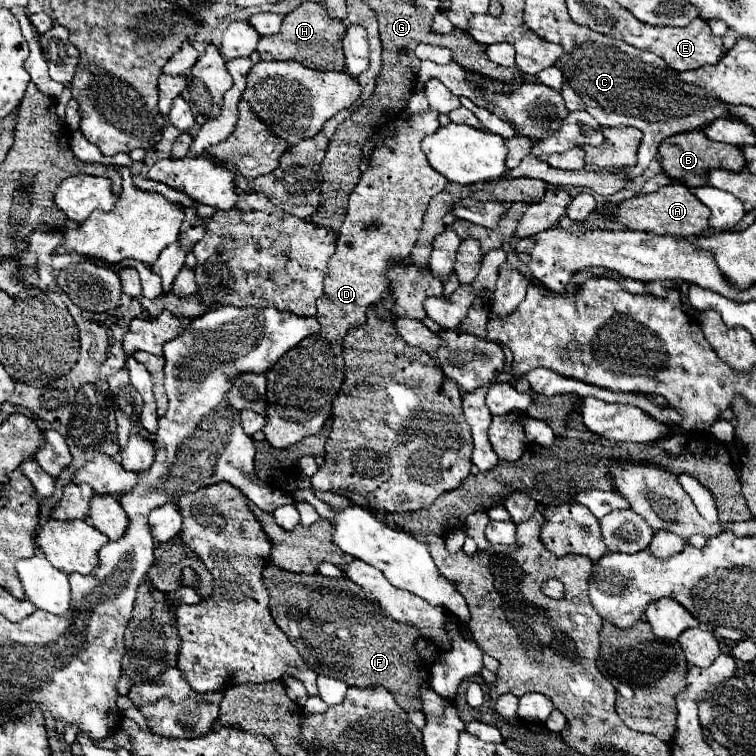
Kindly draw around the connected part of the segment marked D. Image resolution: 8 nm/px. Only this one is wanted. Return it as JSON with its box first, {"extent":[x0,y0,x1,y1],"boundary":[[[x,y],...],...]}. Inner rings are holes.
{"extent":[263,111,449,449],"boundary":[[[425,111],[419,117],[411,117],[407,123],[397,123],[395,141],[375,149],[369,169],[349,195],[349,207],[339,231],[337,249],[329,259],[325,291],[317,299],[317,321],[321,329],[305,337],[267,373],[269,409],[263,433],[277,449],[319,433],[331,417],[333,399],[345,379],[345,335],[349,329],[365,325],[367,307],[381,303],[387,297],[391,287],[387,271],[405,265],[405,259],[409,259],[417,245],[423,215],[431,197],[449,183],[429,165],[421,151],[423,137],[439,129],[437,115],[439,113],[435,111]]]}

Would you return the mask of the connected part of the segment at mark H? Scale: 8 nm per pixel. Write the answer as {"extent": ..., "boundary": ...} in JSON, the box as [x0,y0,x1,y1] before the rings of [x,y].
{"extent":[257,3,345,71],"boundary":[[[301,3],[291,13],[285,15],[281,31],[275,35],[265,35],[259,39],[257,53],[263,61],[299,61],[307,67],[321,71],[343,71],[345,55],[343,55],[343,37],[345,25],[339,19],[331,19],[325,15],[325,7],[319,3]]]}

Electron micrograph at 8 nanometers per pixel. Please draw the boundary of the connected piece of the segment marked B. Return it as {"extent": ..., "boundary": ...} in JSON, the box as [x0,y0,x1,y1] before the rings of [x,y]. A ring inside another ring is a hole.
{"extent":[659,131,745,187],"boundary":[[[689,131],[683,135],[673,135],[659,145],[659,161],[665,175],[671,179],[681,181],[687,187],[703,187],[709,181],[709,173],[713,169],[727,169],[727,171],[741,171],[745,167],[743,153],[735,145],[715,143],[705,137],[701,131]]]}

